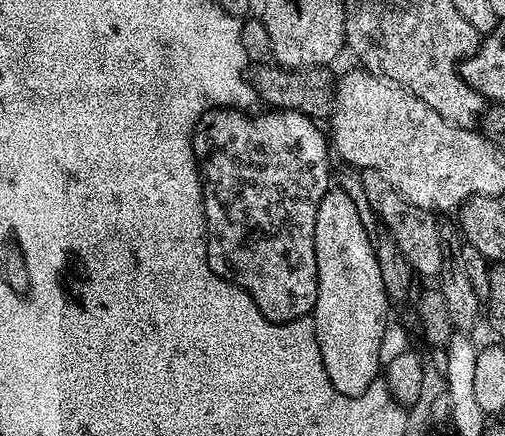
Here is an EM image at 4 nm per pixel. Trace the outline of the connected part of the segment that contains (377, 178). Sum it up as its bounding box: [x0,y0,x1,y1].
[361,169,442,277]

